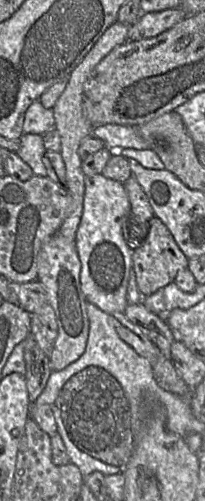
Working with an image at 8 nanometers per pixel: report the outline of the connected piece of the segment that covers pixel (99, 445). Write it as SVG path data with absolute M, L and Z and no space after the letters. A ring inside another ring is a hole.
M97 366L84 368L64 384L52 406L57 424L57 433L64 442L70 462L80 469L84 477L94 471L99 471L105 476L123 471L133 454L135 440L131 430L129 401L121 384L113 375Z

